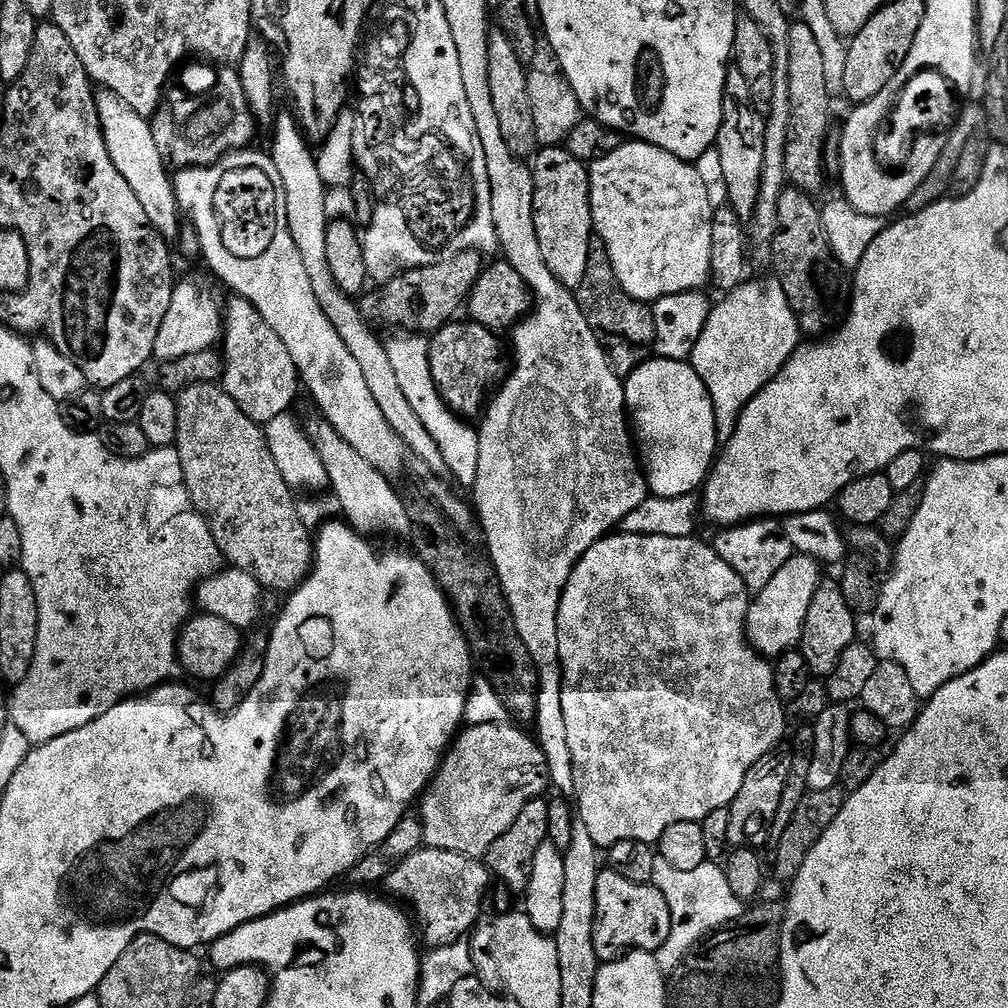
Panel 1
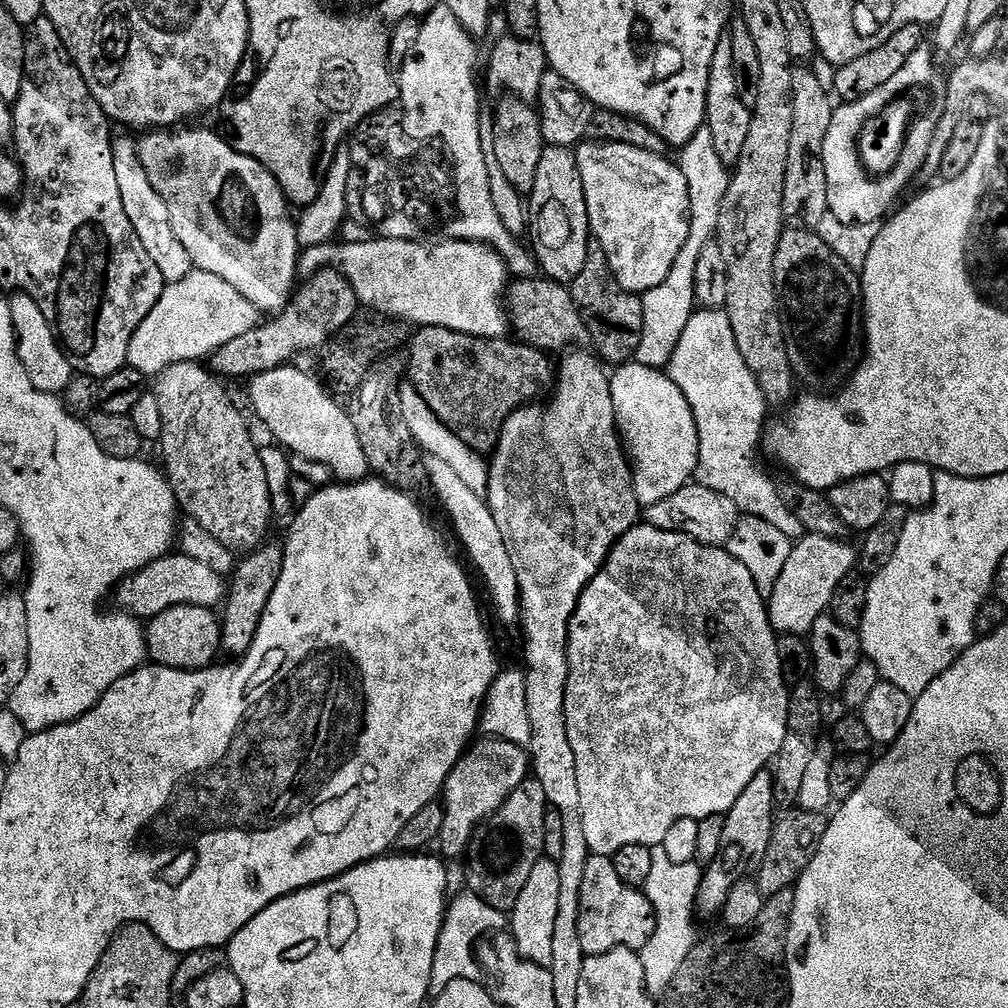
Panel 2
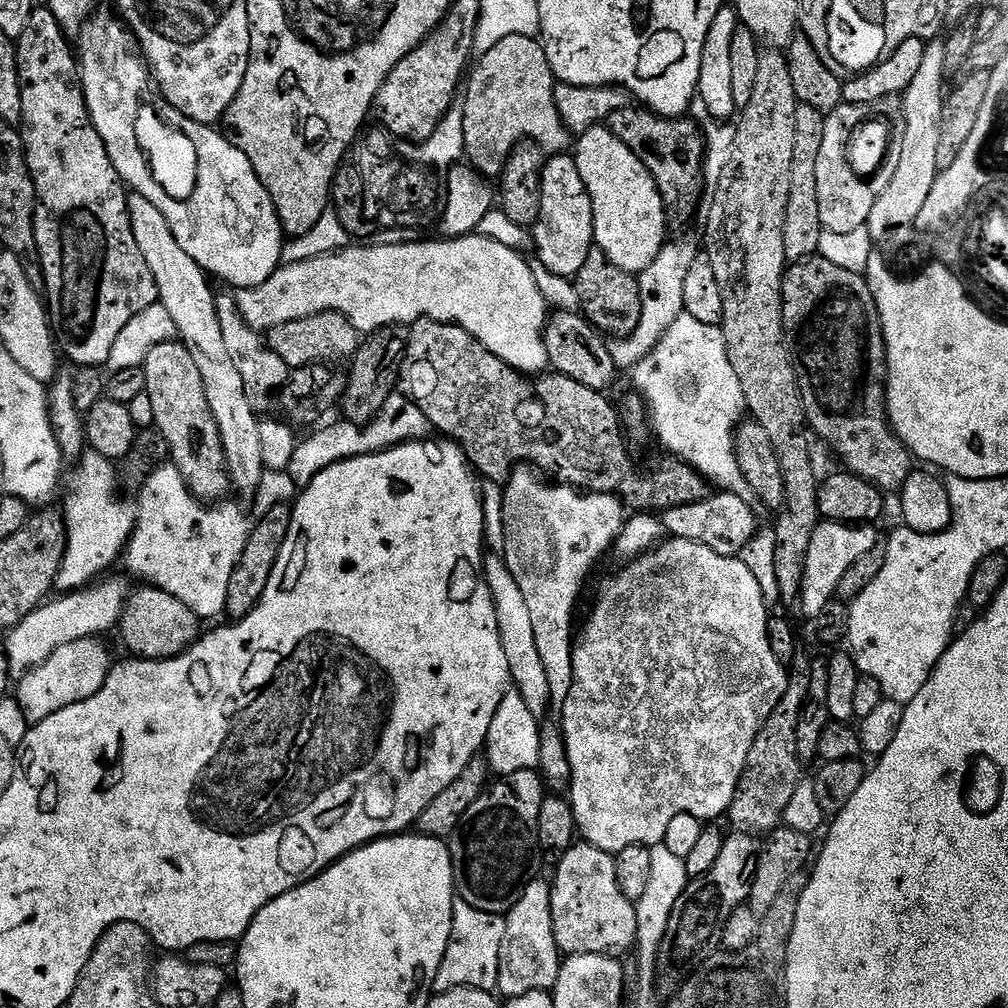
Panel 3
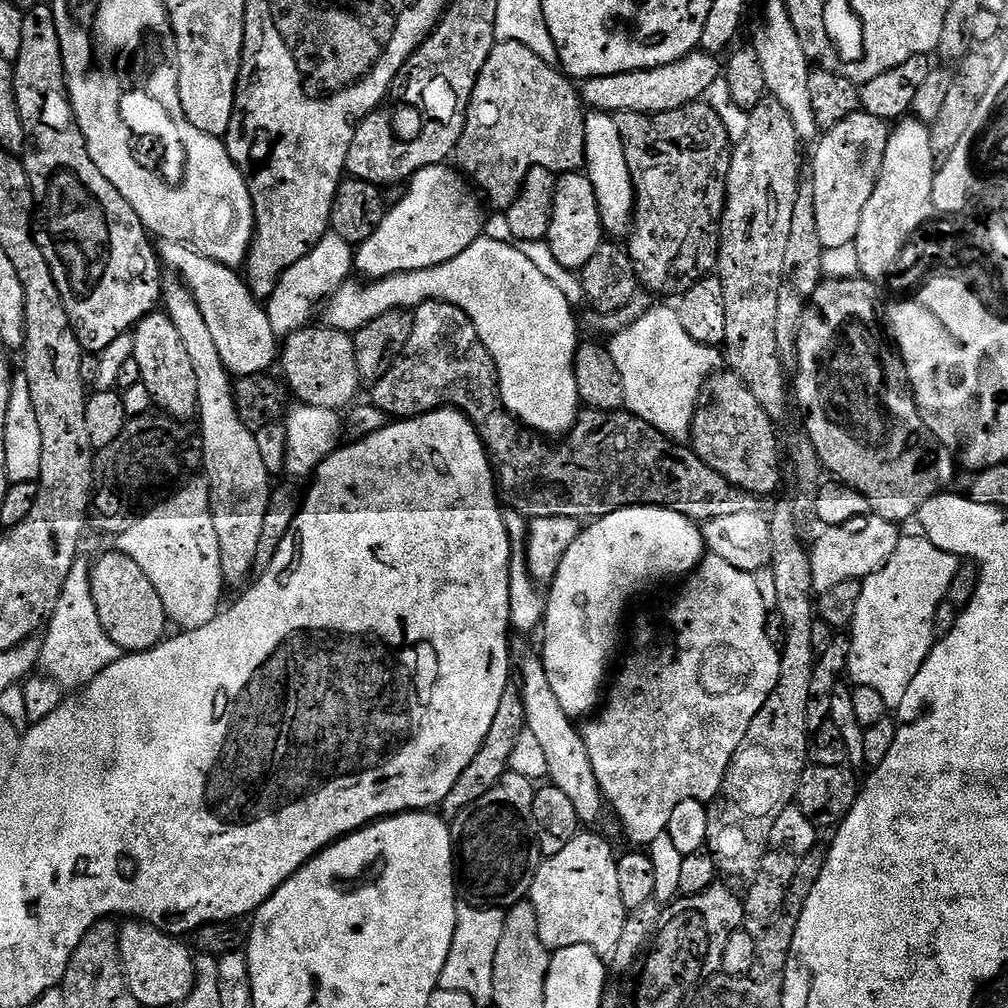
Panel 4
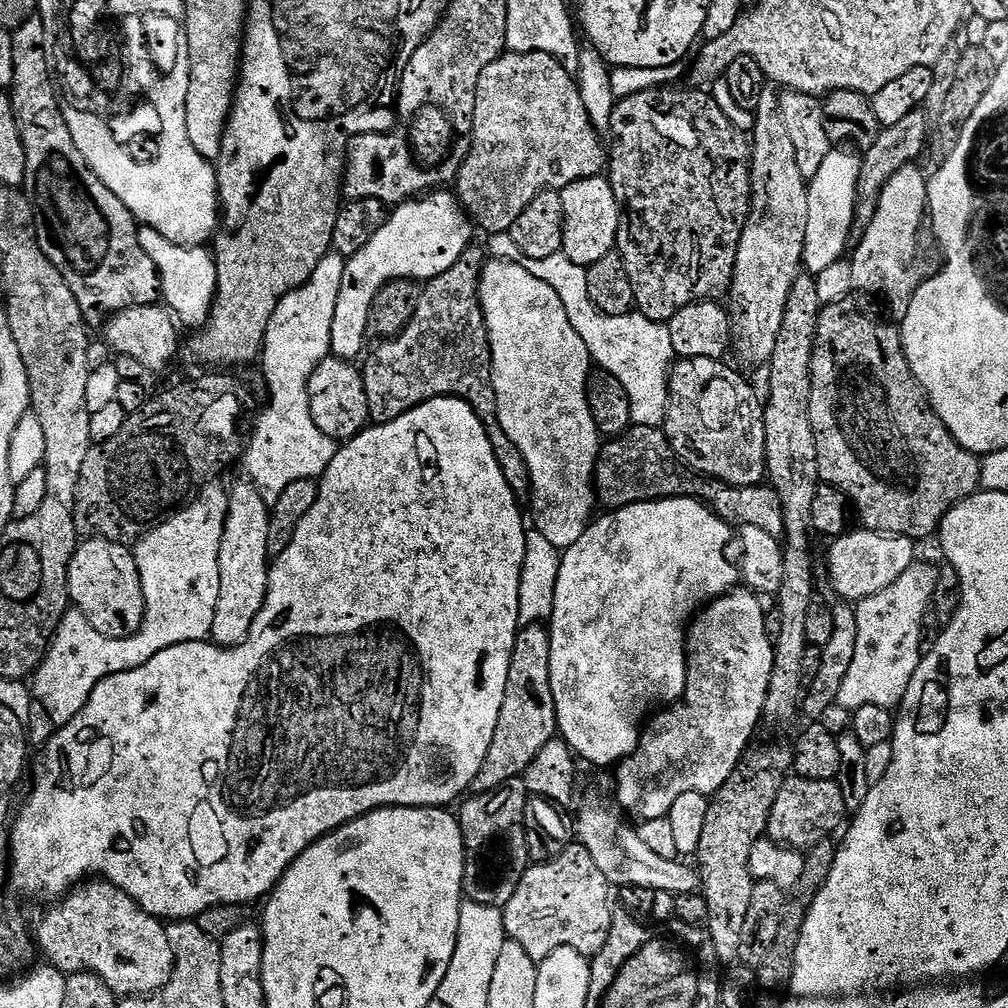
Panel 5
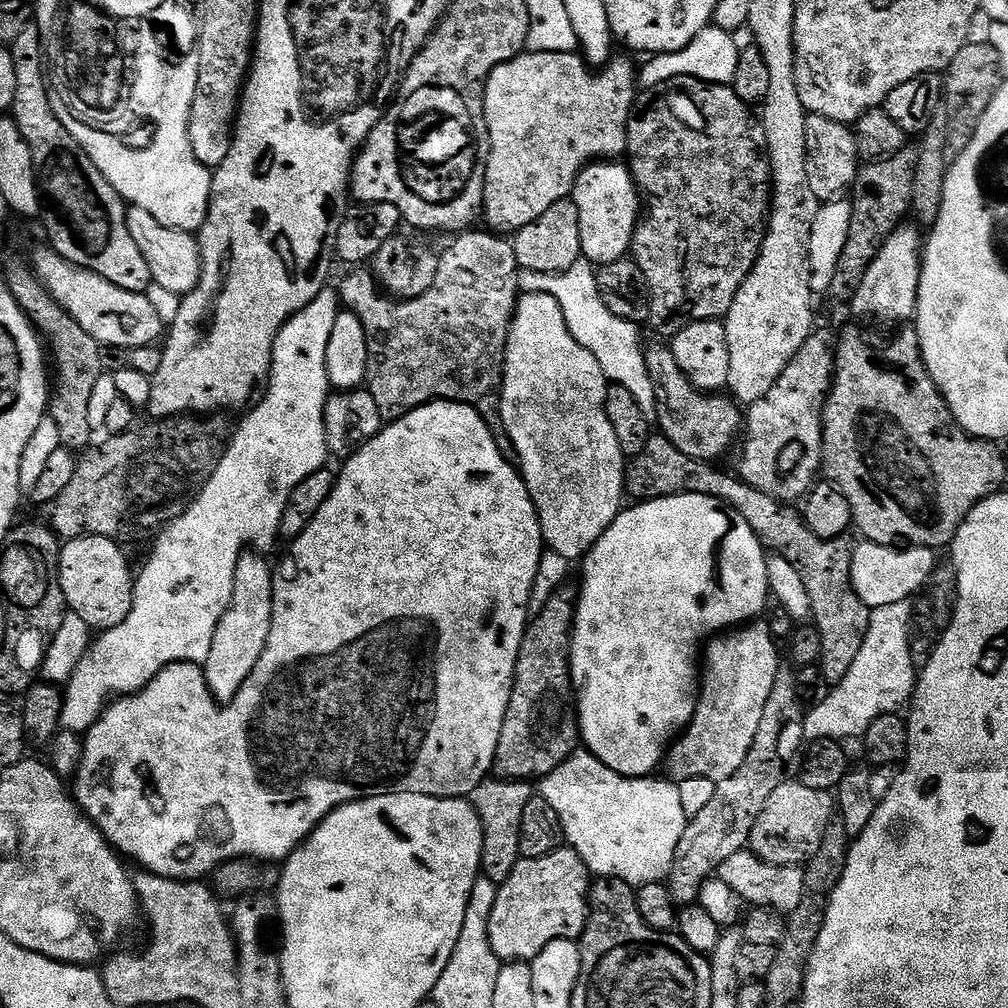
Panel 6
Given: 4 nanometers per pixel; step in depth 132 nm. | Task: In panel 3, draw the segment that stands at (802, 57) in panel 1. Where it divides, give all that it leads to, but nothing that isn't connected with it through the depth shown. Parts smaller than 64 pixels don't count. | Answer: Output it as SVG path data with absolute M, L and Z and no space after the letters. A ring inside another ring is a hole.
M797 103L794 110L794 162L790 162L790 198L786 202L786 222L782 226L784 255L789 261L807 260L817 255L818 238L825 232L818 214L818 150L822 146L825 113L814 106Z

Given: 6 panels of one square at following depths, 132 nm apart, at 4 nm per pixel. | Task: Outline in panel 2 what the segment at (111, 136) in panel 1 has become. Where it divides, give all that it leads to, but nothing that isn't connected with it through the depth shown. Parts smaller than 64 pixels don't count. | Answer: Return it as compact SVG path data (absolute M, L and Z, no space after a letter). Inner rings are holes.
M117 139L112 145L114 154L114 174L118 174L118 190L122 190L122 206L126 206L126 218L130 218L130 226L134 226L134 234L138 234L138 239L142 242L142 247L146 254L162 270L162 278L167 283L176 283L182 278L186 278L193 270L194 265L190 254L186 254L186 246L178 242L174 234L174 226L170 222L170 210L166 202L150 186L150 178L140 161L138 144L133 140Z

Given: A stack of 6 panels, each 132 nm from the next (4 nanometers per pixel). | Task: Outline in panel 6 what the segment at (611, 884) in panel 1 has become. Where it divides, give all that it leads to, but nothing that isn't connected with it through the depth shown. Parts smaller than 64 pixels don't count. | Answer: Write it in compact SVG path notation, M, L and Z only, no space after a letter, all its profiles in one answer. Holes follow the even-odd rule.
M562 846L556 852L533 860L521 859L514 866L510 878L499 885L496 901L490 910L488 934L490 946L501 962L530 962L544 947L555 940L576 940L588 924L588 890L590 873L576 851Z

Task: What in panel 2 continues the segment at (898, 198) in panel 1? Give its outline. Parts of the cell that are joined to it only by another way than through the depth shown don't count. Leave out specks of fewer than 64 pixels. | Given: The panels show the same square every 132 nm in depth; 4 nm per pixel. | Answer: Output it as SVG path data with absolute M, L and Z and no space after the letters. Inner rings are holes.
M933 102L928 116L922 119L921 125L917 125L914 142L911 143L910 152L902 162L902 167L897 168L893 178L880 180L880 184L868 184L868 180L864 180L864 171L860 172L856 164L856 159L860 157L860 154L854 154L854 148L852 148L852 138L856 138L856 132L860 132L860 124L864 124L864 118L856 126L852 126L848 132L838 132L838 152L832 150L836 146L836 138L832 131L829 131L826 134L826 146L822 150L822 158L826 166L826 198L830 215L838 218L838 222L847 224L883 221L893 211L892 203L903 194L904 187L908 183L911 185L917 173L920 172L926 154L930 150L930 142L938 126L941 111L941 105Z

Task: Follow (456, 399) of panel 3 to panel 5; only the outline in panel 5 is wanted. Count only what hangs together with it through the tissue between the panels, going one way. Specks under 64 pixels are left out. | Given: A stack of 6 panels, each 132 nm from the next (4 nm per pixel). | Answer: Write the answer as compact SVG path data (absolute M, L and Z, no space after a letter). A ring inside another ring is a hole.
M479 246L467 248L464 258L450 266L446 274L427 281L418 310L399 336L385 339L371 349L372 357L370 352L363 361L362 375L373 425L389 424L420 405L422 398L438 396L459 396L472 405L481 420L495 421L492 381L476 373L487 373L492 367L492 344L488 341L484 307L480 305L480 274L485 260ZM638 424L607 441L596 464L596 494L599 503L603 507L605 504L608 510L647 500L672 500L675 496L686 496L707 504L718 516L737 516L743 526L758 526L777 538L784 535L784 511L774 489L758 484L734 486L697 472L673 450L668 436L660 428Z

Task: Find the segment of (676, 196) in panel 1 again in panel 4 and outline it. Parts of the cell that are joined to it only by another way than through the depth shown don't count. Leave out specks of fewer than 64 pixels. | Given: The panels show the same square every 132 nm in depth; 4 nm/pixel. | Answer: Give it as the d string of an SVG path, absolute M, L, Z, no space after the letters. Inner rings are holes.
M612 114L585 115L584 129L586 130L584 168L598 198L602 226L609 237L627 237L632 227L632 214L636 211L636 191L630 178L630 166L626 166L626 154L622 138L618 134L616 117Z

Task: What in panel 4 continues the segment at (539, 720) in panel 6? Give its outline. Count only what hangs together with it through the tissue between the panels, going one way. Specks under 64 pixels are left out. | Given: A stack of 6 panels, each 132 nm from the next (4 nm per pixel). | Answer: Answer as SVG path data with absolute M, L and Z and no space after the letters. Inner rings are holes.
M509 686L502 694L502 702L498 702L498 714L494 714L494 726L490 726L490 734L486 738L486 742L482 742L474 762L470 762L470 766L466 766L466 770L462 770L458 782L454 782L454 790L450 790L450 794L446 794L442 805L445 817L454 818L458 814L462 814L462 810L474 806L474 802L478 802L478 798L482 798L482 794L490 791L504 777L505 772L509 771L516 737L526 728L525 718L526 710L520 697L519 687Z

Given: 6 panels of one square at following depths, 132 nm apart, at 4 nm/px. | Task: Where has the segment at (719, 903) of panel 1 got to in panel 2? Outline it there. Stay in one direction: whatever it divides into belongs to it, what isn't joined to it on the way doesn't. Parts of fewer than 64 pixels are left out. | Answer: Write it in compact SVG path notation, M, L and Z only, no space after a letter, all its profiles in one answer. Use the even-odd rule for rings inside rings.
M662 846L653 847L652 853L654 862L650 869L650 878L644 883L642 891L652 904L656 915L656 929L650 942L646 942L646 946L642 946L638 951L642 970L646 974L648 993L653 998L660 998L670 986L670 982L674 982L674 974L678 974L682 962L686 962L690 950L694 950L698 942L696 899L702 868L696 862L690 864L670 862Z

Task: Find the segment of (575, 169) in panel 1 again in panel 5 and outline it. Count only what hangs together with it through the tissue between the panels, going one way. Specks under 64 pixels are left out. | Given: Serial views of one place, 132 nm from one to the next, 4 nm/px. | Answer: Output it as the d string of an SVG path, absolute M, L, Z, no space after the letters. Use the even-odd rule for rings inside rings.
M607 175L591 176L566 186L559 193L564 213L563 255L585 270L598 258L606 258L617 247L616 235L622 232L622 200Z

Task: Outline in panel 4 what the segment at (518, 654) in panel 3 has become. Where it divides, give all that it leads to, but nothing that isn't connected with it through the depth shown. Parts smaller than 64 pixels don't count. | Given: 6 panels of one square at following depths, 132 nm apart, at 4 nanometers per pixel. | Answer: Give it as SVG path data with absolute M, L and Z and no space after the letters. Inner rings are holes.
M528 652L520 660L520 681L518 681L520 697L526 710L526 731L534 734L534 738L542 745L548 767L547 779L551 787L562 790L562 794L570 797L574 810L578 810L581 825L592 826L606 808L604 796L600 793L598 778L594 778L594 766L590 766L590 754L586 750L581 729L577 721L562 710L558 697L550 686L550 678L546 678L543 659Z

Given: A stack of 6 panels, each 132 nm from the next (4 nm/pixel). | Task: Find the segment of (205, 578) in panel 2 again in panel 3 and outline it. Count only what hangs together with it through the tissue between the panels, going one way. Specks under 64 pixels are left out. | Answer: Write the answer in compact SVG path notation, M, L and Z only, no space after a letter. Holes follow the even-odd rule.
M109 575L96 583L65 593L40 605L7 633L4 651L13 679L19 680L46 660L58 648L74 641L93 639L119 625L125 603L132 593L127 575Z

